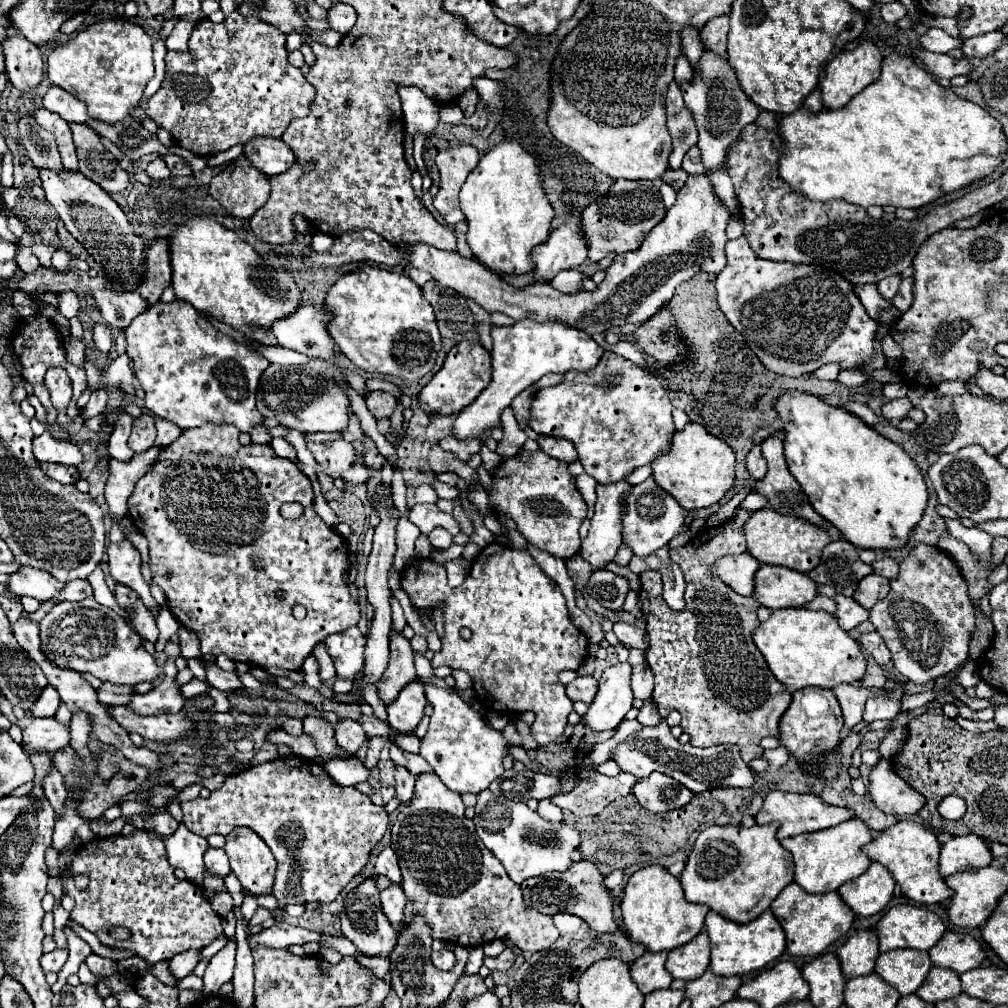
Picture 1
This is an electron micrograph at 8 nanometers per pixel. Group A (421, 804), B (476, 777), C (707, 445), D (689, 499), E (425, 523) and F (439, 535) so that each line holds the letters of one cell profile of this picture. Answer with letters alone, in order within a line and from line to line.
A
B
C D
E
F

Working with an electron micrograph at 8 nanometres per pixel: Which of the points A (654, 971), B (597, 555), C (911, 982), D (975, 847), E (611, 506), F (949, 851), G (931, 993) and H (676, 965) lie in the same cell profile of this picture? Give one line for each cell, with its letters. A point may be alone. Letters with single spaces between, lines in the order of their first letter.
A
B E
C
D F
G
H

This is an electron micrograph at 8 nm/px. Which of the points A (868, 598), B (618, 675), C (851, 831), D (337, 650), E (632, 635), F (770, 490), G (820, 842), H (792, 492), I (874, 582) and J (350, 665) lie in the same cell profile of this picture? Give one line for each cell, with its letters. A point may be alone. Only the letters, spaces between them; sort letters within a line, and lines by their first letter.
A I
B
C G
D J
E
F H

